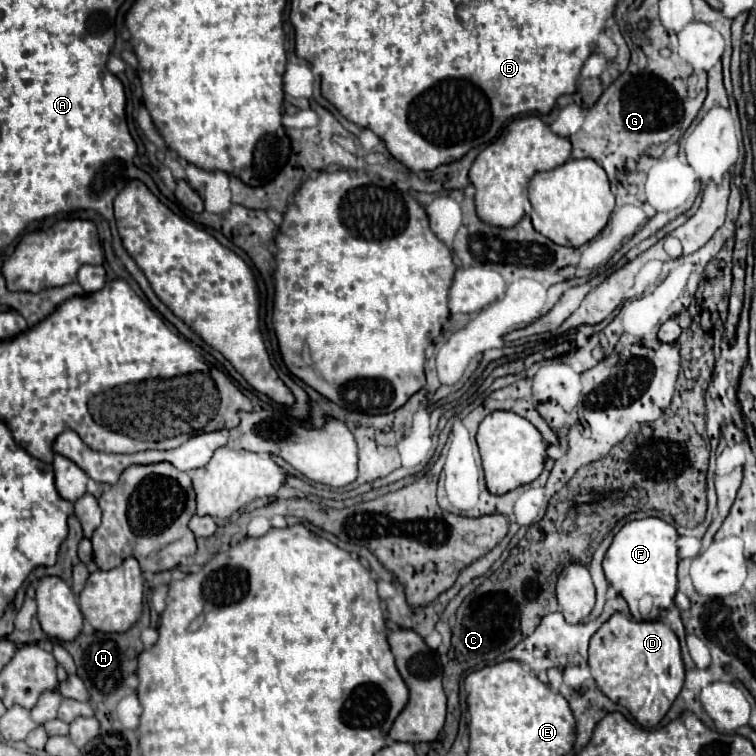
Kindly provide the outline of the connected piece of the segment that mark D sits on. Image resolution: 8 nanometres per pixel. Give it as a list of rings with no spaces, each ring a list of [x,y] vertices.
[[[613,614],[589,642],[589,668],[599,690],[631,712],[643,728],[655,728],[681,692],[685,670],[675,632],[663,622],[637,622]]]

